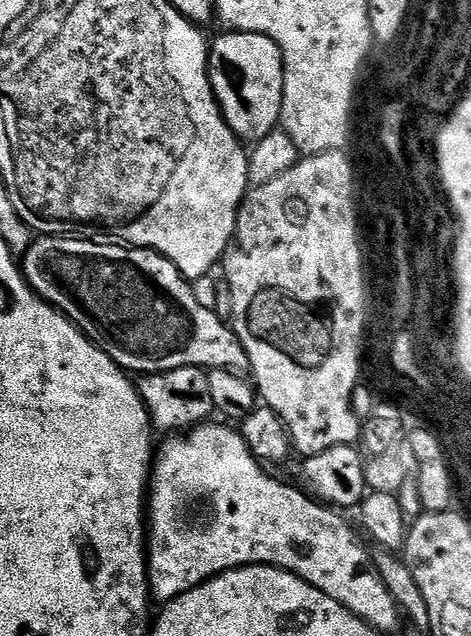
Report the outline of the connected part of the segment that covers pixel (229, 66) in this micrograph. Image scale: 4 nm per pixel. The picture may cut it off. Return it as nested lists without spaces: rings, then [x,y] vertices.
[[[224,32],[221,35],[217,42],[211,43],[208,51],[208,78],[212,82],[216,103],[220,106],[228,127],[241,142],[255,144],[280,126],[284,91],[284,58],[280,54],[278,44],[274,44],[274,40],[261,34]]]

